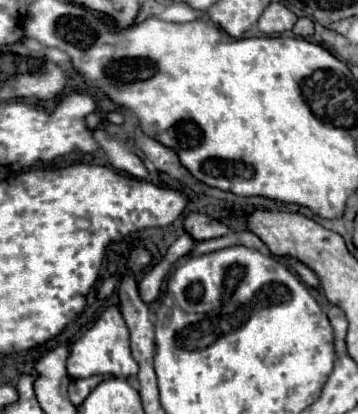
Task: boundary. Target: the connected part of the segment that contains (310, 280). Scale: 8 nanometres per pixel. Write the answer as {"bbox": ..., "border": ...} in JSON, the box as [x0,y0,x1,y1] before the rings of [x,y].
{"bbox":[289,258,319,288],"border":[[[289,258],[289,264],[293,266],[293,270],[299,274],[299,278],[301,278],[307,286],[311,286],[311,288],[317,288],[317,286],[319,286],[317,276],[315,276],[305,264],[301,264],[301,262],[297,262],[297,260],[291,260],[291,258]]]}

